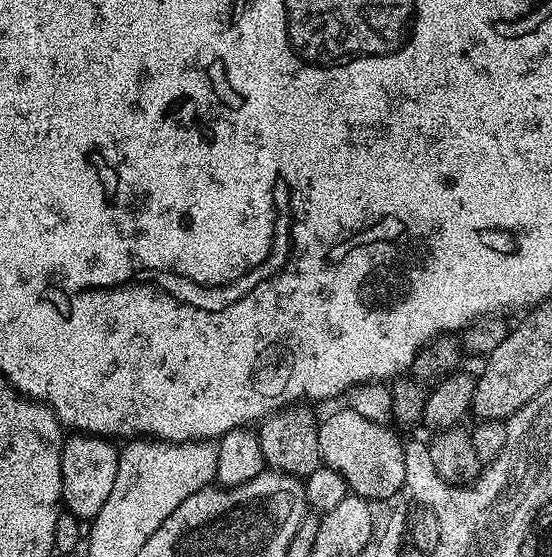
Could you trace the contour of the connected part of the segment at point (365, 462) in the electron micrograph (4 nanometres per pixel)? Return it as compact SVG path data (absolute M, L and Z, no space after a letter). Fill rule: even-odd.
M345 407L344 412L332 412L328 417L319 421L318 446L320 447L320 459L327 467L344 479L349 489L355 495L364 497L371 502L397 495L404 488L406 478L406 466L404 465L404 449L401 441L396 441L396 436L390 429L384 428L383 423L368 420L362 414L358 414L353 408Z

